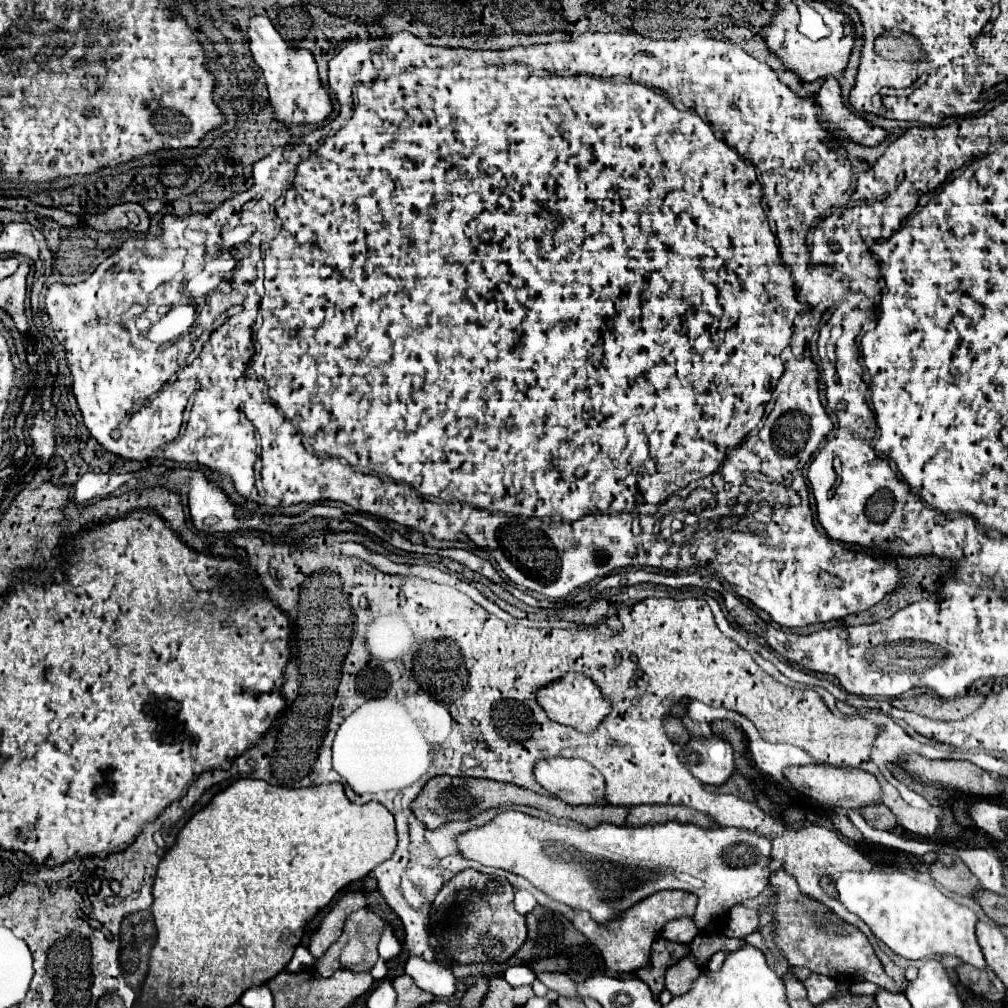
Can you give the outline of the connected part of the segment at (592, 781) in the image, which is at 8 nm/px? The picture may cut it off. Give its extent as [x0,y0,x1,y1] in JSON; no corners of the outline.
[533,758,605,804]

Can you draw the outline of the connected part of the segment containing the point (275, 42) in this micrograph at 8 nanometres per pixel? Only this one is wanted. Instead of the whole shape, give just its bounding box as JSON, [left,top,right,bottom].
[247,16,333,126]

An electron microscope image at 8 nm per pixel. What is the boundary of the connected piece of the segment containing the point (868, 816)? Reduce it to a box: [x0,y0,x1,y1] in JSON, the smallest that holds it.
[861,804,897,830]

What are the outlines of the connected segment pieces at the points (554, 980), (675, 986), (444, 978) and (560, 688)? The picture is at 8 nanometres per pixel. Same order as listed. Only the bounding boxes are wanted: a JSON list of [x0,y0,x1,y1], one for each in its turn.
[[537,972,577,998],[665,952,701,996],[405,956,457,997],[537,672,611,734]]

